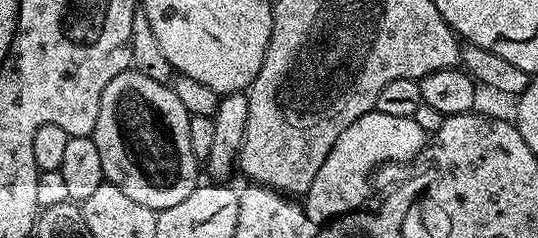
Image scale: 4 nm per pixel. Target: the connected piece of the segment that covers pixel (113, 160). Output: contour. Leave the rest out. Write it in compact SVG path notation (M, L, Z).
M135 70L118 74L118 78L114 78L108 83L106 90L102 90L98 122L91 137L102 158L105 181L118 186L118 190L123 190L141 206L150 206L150 210L161 212L170 206L178 206L182 198L187 198L198 187L198 162L194 158L194 150L190 150L190 117L186 106L178 102L175 87L159 84Z

